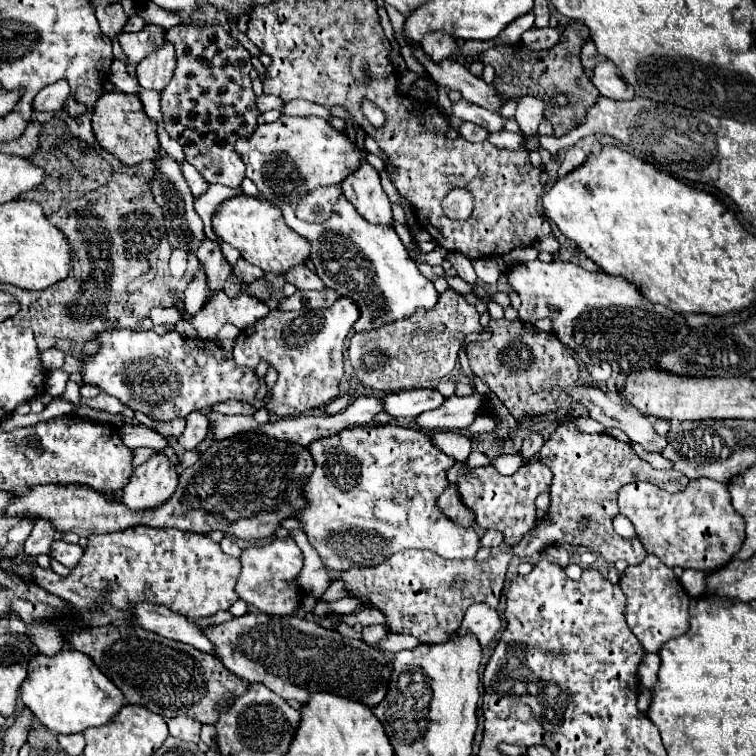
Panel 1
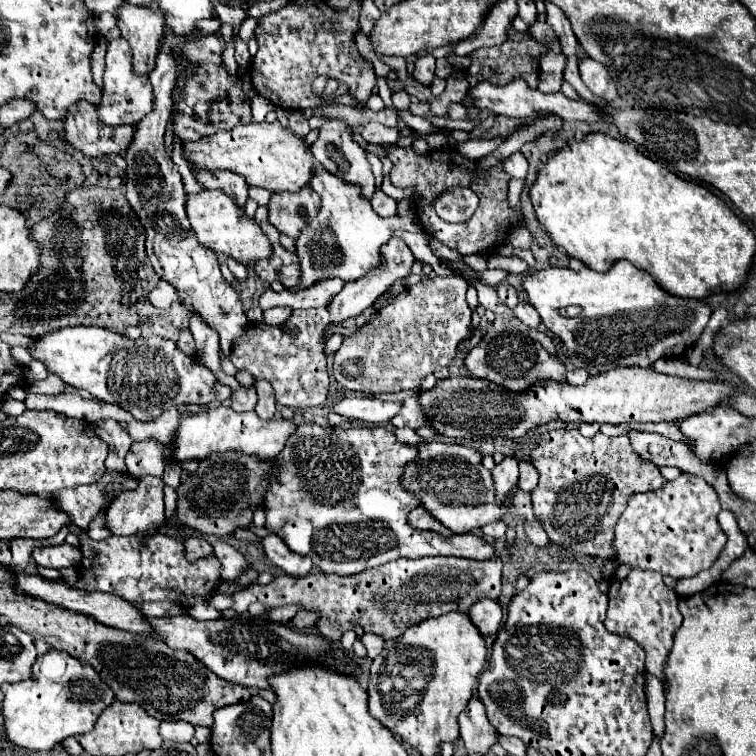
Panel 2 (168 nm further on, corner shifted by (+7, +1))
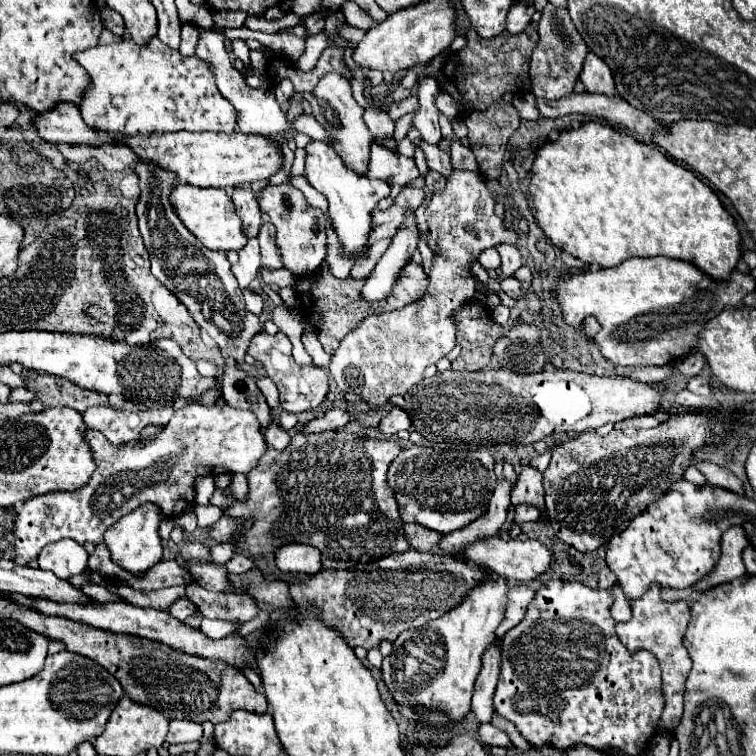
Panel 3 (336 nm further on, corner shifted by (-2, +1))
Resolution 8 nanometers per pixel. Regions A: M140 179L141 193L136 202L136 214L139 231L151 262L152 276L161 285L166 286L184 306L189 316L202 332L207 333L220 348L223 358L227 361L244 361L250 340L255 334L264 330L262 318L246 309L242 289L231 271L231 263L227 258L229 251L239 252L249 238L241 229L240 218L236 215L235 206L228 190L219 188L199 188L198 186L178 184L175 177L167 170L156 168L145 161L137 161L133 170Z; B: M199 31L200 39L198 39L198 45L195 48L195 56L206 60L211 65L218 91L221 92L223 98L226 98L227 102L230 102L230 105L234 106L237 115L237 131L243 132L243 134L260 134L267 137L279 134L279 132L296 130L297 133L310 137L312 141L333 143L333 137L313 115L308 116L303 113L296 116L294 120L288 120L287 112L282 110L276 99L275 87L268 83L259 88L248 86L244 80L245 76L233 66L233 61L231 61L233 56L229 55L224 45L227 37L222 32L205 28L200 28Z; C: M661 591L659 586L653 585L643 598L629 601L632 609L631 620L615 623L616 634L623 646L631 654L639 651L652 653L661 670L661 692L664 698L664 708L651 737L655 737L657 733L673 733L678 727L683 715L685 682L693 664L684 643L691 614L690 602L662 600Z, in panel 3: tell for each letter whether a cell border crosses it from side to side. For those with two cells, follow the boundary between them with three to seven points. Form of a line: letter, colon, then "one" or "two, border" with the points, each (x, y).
A: two, border (176, 182), (169, 191), (168, 200), (181, 223), (207, 248), (223, 250), (226, 253)
B: one
C: one

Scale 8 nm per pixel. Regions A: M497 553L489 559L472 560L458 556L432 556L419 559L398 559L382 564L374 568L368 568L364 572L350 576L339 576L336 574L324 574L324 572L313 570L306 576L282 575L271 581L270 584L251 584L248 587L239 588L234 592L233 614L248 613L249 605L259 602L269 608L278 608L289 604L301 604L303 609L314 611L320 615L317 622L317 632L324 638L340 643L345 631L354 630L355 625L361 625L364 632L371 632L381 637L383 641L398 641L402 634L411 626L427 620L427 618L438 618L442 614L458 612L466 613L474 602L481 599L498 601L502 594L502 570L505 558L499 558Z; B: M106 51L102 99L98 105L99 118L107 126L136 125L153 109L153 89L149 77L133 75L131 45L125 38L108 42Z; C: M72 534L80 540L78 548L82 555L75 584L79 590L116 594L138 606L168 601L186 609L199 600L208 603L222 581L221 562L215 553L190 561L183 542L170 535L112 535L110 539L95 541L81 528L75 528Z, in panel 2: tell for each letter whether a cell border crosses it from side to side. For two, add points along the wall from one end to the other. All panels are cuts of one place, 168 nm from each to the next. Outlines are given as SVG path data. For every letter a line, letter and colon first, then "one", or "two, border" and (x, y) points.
A: one
B: one
C: one

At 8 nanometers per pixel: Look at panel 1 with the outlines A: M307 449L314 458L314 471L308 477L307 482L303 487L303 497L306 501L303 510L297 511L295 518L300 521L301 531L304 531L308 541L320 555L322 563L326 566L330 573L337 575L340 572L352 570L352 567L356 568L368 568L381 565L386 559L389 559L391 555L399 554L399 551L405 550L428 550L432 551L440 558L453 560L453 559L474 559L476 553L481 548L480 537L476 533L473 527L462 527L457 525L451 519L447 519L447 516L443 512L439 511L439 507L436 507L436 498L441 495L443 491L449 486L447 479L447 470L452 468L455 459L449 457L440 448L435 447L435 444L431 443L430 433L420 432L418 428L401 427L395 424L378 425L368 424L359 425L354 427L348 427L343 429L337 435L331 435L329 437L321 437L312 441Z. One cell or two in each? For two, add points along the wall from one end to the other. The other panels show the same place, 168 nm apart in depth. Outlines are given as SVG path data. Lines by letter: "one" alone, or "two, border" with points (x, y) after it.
A: one

